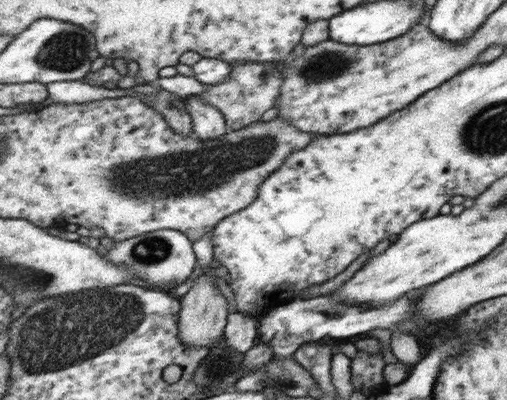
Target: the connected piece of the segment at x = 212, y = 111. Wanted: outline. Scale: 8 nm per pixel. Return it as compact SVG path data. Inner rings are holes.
M199 96L187 98L189 112L194 118L195 135L202 140L216 140L231 132L227 117L222 110Z

